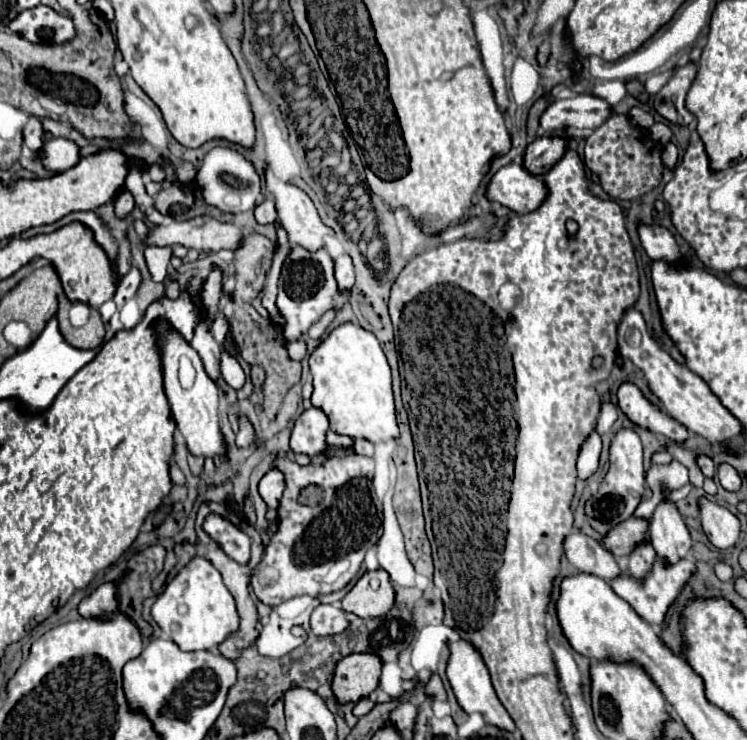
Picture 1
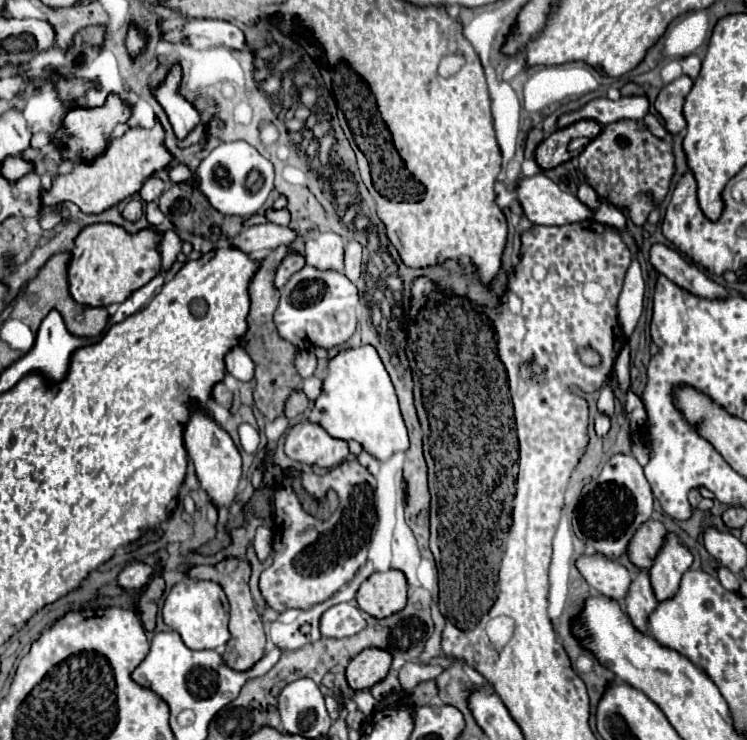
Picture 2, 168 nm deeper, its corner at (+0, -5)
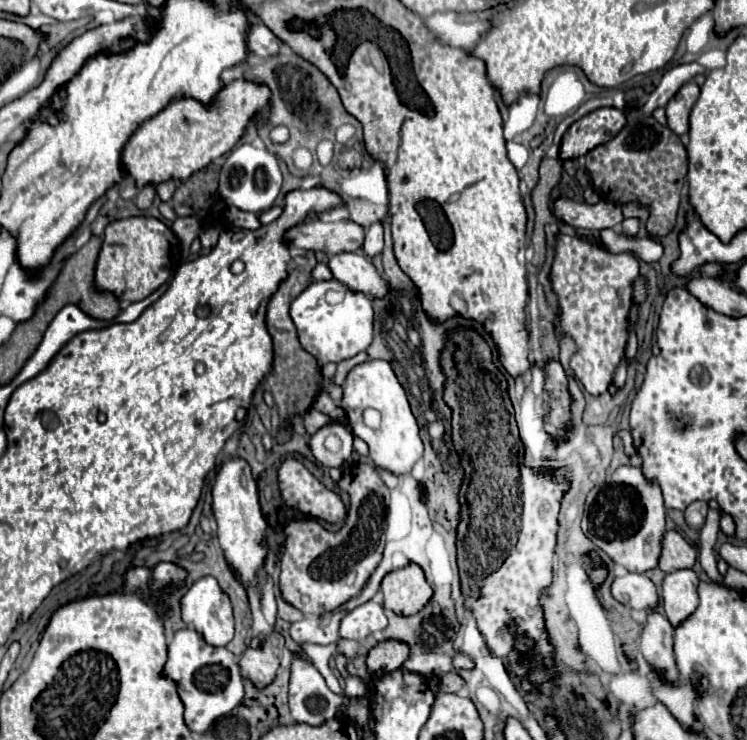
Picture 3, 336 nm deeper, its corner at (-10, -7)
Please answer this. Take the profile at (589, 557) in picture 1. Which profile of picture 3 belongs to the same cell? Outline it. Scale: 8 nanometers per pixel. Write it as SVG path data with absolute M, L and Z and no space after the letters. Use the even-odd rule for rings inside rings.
M626 573L624 577L614 577L610 589L616 601L632 609L654 609L658 603L654 583L642 573Z

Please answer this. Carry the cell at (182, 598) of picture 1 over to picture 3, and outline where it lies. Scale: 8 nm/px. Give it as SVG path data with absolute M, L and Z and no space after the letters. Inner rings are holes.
M202 577L192 583L192 587L186 591L186 595L180 599L180 611L182 621L190 627L194 627L208 645L212 647L224 647L234 637L234 615L232 615L232 603L228 595L222 591L214 577Z

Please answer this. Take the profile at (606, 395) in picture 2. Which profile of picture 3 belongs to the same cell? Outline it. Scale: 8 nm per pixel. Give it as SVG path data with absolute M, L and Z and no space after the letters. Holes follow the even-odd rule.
M623 357L622 363L620 363L620 367L616 369L616 375L614 375L614 387L616 387L618 391L620 391L620 389L624 387L624 383L626 383L627 366L628 360L626 357Z

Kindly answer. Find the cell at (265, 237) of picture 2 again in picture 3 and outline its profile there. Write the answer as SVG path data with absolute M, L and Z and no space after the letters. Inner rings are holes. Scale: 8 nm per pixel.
M342 207L308 215L302 223L284 233L284 243L288 247L334 255L342 251L360 251L364 233L364 227L352 223L349 212Z

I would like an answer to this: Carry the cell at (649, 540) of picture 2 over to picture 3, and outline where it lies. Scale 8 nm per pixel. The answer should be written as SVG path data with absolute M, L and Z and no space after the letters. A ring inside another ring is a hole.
M666 531L662 537L662 555L658 567L664 573L672 573L676 569L688 569L696 561L696 551L678 531Z

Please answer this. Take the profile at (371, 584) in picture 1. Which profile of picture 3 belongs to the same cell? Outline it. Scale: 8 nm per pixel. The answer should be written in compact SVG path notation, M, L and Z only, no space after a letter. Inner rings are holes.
M414 563L398 571L390 571L384 577L380 591L384 595L384 609L398 615L418 613L432 597L432 589L424 579L422 569Z

